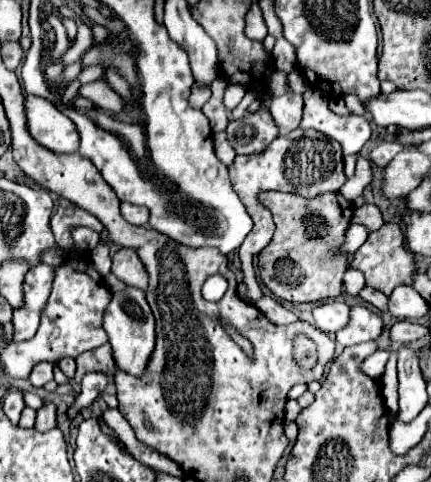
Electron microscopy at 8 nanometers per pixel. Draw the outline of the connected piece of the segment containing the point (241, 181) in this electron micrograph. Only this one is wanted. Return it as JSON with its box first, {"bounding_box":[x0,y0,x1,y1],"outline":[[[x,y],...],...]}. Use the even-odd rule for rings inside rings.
{"bounding_box":[228,127,346,301],"outline":[[[298,127],[290,133],[278,135],[262,153],[238,155],[234,159],[234,163],[228,167],[228,171],[236,195],[240,197],[248,215],[254,221],[252,231],[246,235],[244,243],[240,245],[240,261],[242,261],[242,275],[244,275],[242,283],[248,289],[248,297],[252,297],[256,301],[264,293],[260,291],[260,285],[256,281],[252,259],[254,259],[254,255],[258,255],[270,243],[272,233],[274,233],[272,215],[270,215],[268,209],[264,209],[258,203],[256,195],[260,191],[268,191],[268,189],[300,193],[304,197],[316,197],[316,195],[326,193],[326,191],[340,191],[340,187],[346,181],[344,163],[342,163],[342,147],[334,139],[328,139],[326,135],[320,135],[318,131]]]}

